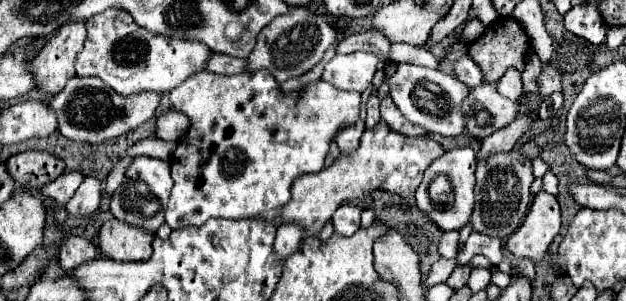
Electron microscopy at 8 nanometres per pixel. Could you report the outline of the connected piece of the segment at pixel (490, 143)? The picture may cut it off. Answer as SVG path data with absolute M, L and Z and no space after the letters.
M518 116L518 120L514 120L514 124L502 128L502 130L496 130L494 134L486 136L480 142L480 150L478 150L476 158L486 160L492 154L512 150L518 144L518 140L522 138L522 134L524 134L522 128L526 128L526 116Z

